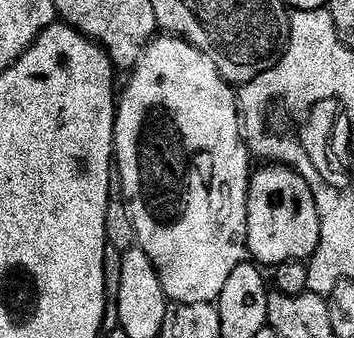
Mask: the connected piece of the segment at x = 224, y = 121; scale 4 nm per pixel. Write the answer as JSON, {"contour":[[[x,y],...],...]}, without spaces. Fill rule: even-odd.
{"contour":[[[157,35],[141,52],[141,60],[133,66],[128,74],[129,82],[125,90],[120,90],[117,103],[117,118],[113,132],[113,152],[115,154],[115,173],[119,178],[120,196],[130,211],[131,221],[134,224],[136,244],[151,259],[157,269],[159,279],[163,283],[166,298],[173,303],[207,303],[216,302],[223,287],[227,287],[227,279],[231,279],[231,271],[235,267],[246,264],[247,246],[247,199],[249,198],[249,178],[251,168],[251,154],[245,146],[245,138],[241,136],[241,114],[237,112],[237,93],[234,86],[222,79],[219,71],[203,51],[199,51],[191,43],[181,37],[172,35]]]}

